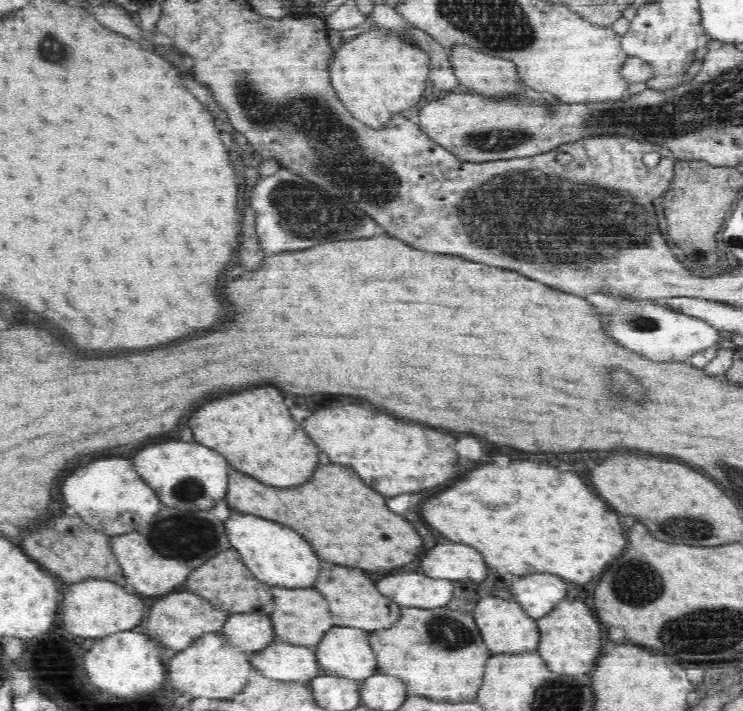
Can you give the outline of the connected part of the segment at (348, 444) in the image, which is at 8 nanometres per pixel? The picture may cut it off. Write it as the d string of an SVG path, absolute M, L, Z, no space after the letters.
M354 404L314 412L304 422L304 430L318 444L318 448L330 456L330 462L354 468L354 472L360 474L366 486L388 498L404 492L432 488L442 482L440 478L454 478L458 470L458 466L454 466L458 462L458 456L454 452L452 436L424 428L422 424L394 420L392 416Z

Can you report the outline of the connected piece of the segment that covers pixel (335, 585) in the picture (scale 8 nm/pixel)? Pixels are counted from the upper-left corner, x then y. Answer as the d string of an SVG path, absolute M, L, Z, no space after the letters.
M330 562L322 564L326 566L322 566L316 588L326 597L328 608L335 617L335 626L348 626L370 632L390 628L400 620L401 606L384 596L368 576L356 570L348 570L344 566L330 566Z

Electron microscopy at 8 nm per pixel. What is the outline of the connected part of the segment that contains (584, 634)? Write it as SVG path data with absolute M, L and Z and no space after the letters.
M564 600L543 618L536 620L540 640L536 650L540 653L548 670L556 674L588 674L594 670L600 656L600 624L590 612L590 608L580 600Z

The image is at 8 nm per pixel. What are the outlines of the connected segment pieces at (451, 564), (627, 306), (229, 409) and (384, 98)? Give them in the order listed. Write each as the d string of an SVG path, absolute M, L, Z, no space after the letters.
M438 544L433 546L421 558L422 570L426 572L426 576L430 578L443 578L444 580L464 580L470 578L474 582L482 582L488 576L488 568L486 562L482 558L482 554L478 550L474 550L472 546L464 546L464 544Z
M594 292L583 298L592 305L594 313L604 315L608 319L608 326L610 326L608 332L618 344L634 352L640 352L650 360L687 362L690 356L719 346L721 336L718 329L699 318L670 310L667 306L663 306L660 300L643 300L646 301L645 304L638 307L638 301L641 300L633 300L629 296L611 298L607 294Z
M272 386L234 392L234 394L228 394L224 398L218 398L218 400L212 400L212 402L204 404L190 418L190 428L194 430L196 442L219 452L223 457L232 456L232 458L228 458L228 462L234 470L240 470L240 472L244 472L244 474L252 476L254 480L258 480L262 484L268 484L268 486L292 488L292 484L294 486L306 484L312 478L312 474L318 466L320 450L316 448L316 444L312 440L308 440L306 432L292 420L290 412L288 412L288 406L284 404L282 394Z
M375 27L344 41L341 48L334 50L328 70L332 86L342 100L342 104L348 108L354 118L364 122L366 126L378 130L390 122L392 114L410 110L420 102L422 94L425 94L424 90L428 87L426 82L429 81L428 76L431 67L430 57L422 49L408 44L394 31Z

